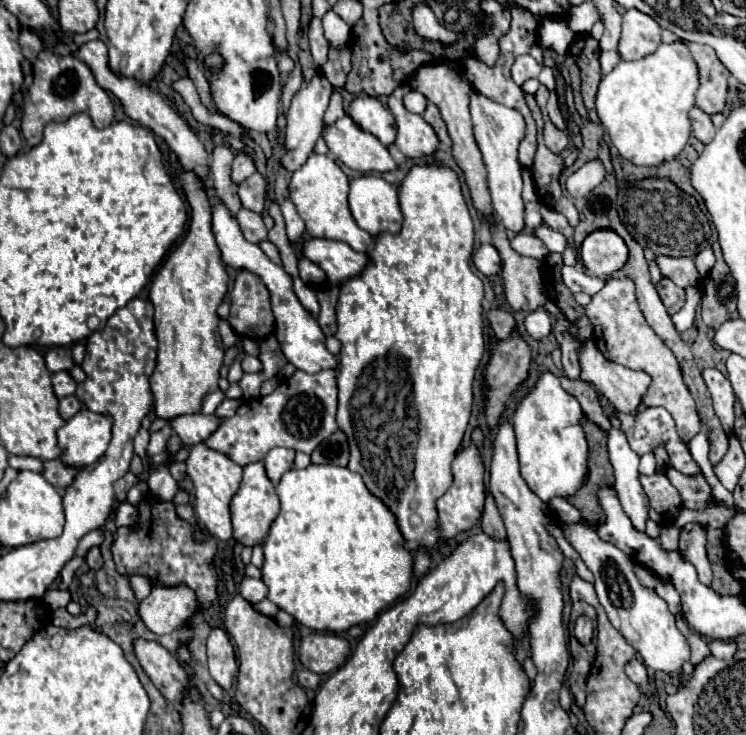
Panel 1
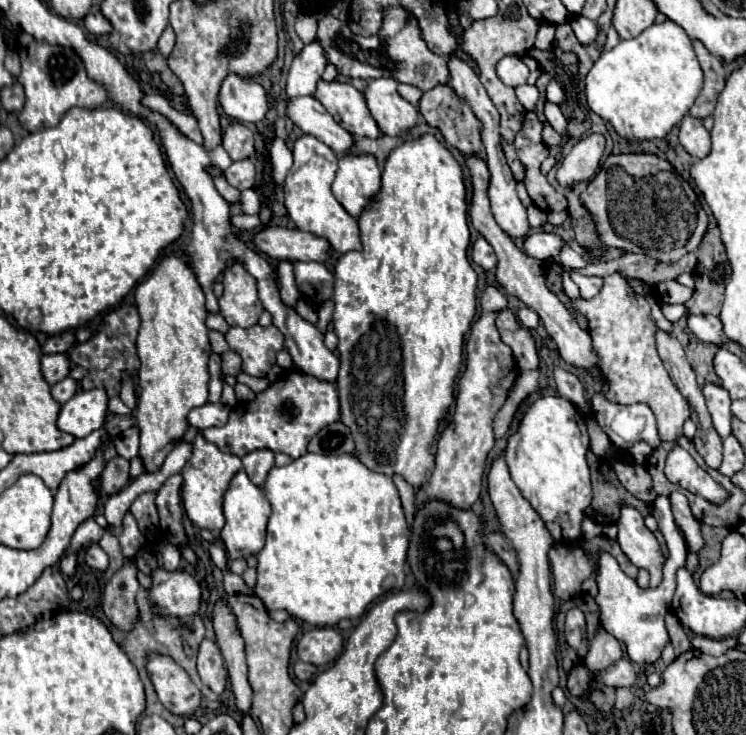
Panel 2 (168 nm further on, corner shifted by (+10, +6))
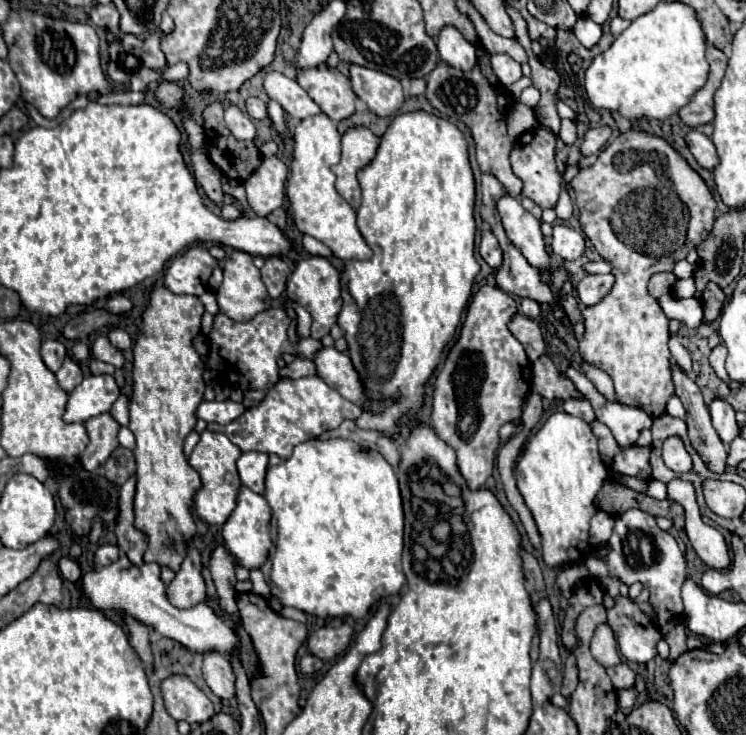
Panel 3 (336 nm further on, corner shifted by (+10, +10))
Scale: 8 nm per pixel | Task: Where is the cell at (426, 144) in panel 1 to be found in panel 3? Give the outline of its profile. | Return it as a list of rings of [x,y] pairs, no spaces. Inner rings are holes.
[[[350,64],[350,82],[356,96],[378,116],[396,114],[404,102],[400,82],[380,70]]]

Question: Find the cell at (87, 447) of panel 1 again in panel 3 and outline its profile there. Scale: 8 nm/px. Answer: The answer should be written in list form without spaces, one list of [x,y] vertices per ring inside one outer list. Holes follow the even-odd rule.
[[[90,374],[70,392],[64,420],[86,422],[102,412],[108,412],[112,404],[118,400],[118,396],[120,396],[120,388],[114,376]]]

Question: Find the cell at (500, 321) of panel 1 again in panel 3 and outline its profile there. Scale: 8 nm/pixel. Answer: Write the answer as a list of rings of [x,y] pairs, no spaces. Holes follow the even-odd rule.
[[[516,314],[514,320],[510,322],[510,332],[524,344],[526,354],[532,362],[544,354],[546,344],[544,344],[544,338],[542,338],[542,332],[540,332],[540,326],[536,320],[532,320],[524,314]]]

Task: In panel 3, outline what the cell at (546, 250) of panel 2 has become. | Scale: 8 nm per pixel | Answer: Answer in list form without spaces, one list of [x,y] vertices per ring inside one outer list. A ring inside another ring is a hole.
[[[556,224],[554,226],[554,240],[552,250],[560,254],[564,260],[576,260],[584,254],[584,236],[570,226]]]

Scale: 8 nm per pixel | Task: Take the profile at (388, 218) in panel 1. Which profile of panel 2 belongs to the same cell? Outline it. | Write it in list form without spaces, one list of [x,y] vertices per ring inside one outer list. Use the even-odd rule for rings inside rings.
[[[346,154],[338,162],[332,192],[352,218],[360,218],[360,214],[372,204],[372,198],[380,194],[380,186],[382,170],[374,156]]]

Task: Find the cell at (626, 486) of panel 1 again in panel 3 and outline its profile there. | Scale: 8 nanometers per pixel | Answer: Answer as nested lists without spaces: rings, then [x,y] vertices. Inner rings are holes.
[[[626,510],[624,514],[620,514],[616,518],[614,530],[612,530],[612,538],[608,540],[608,554],[604,558],[592,556],[586,560],[586,568],[592,576],[610,576],[610,578],[618,578],[624,584],[634,584],[640,582],[644,588],[650,590],[650,606],[652,612],[656,614],[656,626],[662,628],[666,626],[670,620],[678,620],[678,616],[682,616],[684,612],[684,604],[680,598],[680,590],[684,580],[688,578],[686,574],[686,558],[680,552],[676,540],[660,530],[656,526],[656,518],[642,512],[642,510]],[[620,552],[624,552],[624,562],[620,562]],[[626,552],[640,552],[640,554],[626,554]],[[628,558],[634,560],[628,560]]]

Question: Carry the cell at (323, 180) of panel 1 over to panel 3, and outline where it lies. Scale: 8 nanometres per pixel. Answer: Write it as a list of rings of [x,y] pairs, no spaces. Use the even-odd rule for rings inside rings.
[[[326,114],[308,116],[296,126],[294,142],[292,176],[288,180],[286,194],[292,204],[296,228],[302,234],[308,234],[326,244],[332,254],[344,262],[368,260],[372,256],[372,250],[356,226],[356,212],[334,188],[336,176],[332,174],[330,166],[338,164],[340,160],[340,134],[336,130],[336,124]]]

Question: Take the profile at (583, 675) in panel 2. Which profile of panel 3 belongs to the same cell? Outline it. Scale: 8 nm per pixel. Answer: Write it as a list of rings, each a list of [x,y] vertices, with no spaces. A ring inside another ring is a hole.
[[[570,654],[568,660],[566,660],[566,664],[564,664],[564,680],[562,680],[560,694],[566,696],[566,698],[570,698],[570,694],[576,690],[576,686],[578,686],[578,668],[576,668],[574,654]]]

